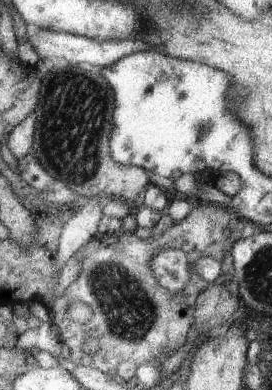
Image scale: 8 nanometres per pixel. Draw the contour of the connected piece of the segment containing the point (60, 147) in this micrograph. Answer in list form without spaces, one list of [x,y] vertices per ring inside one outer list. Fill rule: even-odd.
[[[66,62],[52,68],[49,65],[46,76],[39,82],[29,153],[67,195],[79,196],[80,201],[88,196],[100,196],[104,201],[114,199],[129,204],[148,184],[142,168],[118,164],[110,155],[108,138],[113,130],[112,108],[112,90],[94,70],[84,72],[80,66],[68,66]]]

